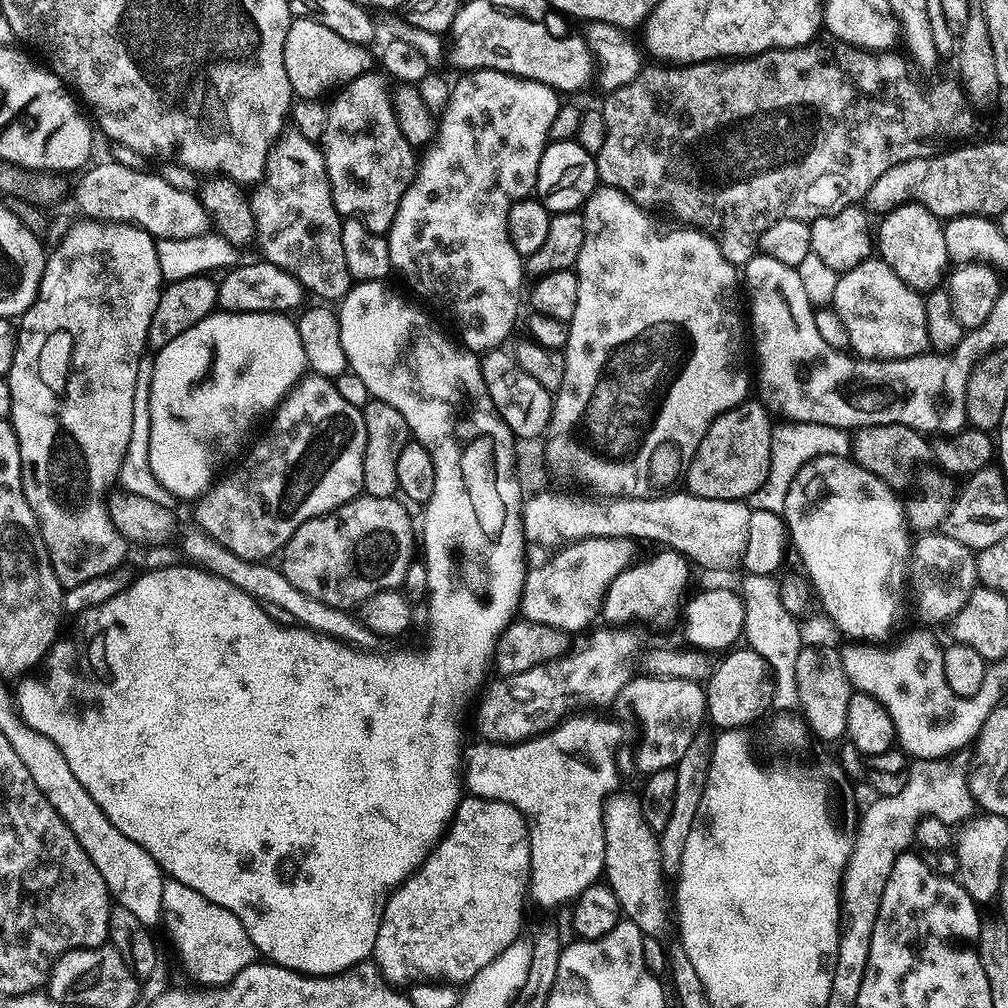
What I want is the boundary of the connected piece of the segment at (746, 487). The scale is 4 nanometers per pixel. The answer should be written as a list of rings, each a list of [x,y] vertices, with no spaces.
[[[749,398],[743,404],[723,412],[706,432],[694,458],[688,463],[687,491],[698,498],[747,501],[766,482],[770,470],[770,442],[773,417],[759,399]]]

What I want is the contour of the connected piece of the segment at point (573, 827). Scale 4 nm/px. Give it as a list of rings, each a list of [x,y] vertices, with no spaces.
[[[582,714],[569,717],[568,720],[557,725],[550,732],[544,732],[541,736],[536,736],[533,740],[525,741],[523,744],[490,744],[480,742],[480,745],[473,750],[470,760],[466,762],[466,788],[471,795],[481,796],[487,800],[505,800],[507,804],[515,806],[528,822],[528,841],[530,842],[530,862],[532,863],[532,874],[530,877],[530,896],[533,901],[537,900],[544,908],[556,908],[559,904],[567,905],[575,901],[576,897],[582,894],[591,884],[597,883],[601,879],[604,871],[604,830],[603,812],[604,803],[610,794],[617,791],[616,786],[616,760],[618,764],[618,752],[612,749],[612,740],[621,739],[619,725],[611,719],[599,720],[599,715]]]

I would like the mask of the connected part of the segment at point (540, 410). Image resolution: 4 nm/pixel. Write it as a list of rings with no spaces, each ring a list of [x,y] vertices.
[[[498,347],[480,356],[480,369],[490,394],[490,402],[494,402],[496,413],[504,419],[513,436],[521,441],[532,440],[535,436],[543,437],[552,421],[553,393],[545,390],[536,379],[530,378],[530,374],[526,374],[526,370],[518,366],[511,351],[504,351],[508,350]]]

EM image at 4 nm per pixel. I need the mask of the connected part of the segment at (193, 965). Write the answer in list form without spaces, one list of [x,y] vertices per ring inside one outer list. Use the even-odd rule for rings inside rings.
[[[168,878],[162,890],[162,928],[172,939],[172,948],[180,959],[180,964],[196,979],[200,986],[219,986],[230,983],[246,966],[257,963],[258,953],[246,926],[226,906],[202,898],[198,890],[182,886],[182,882]]]

